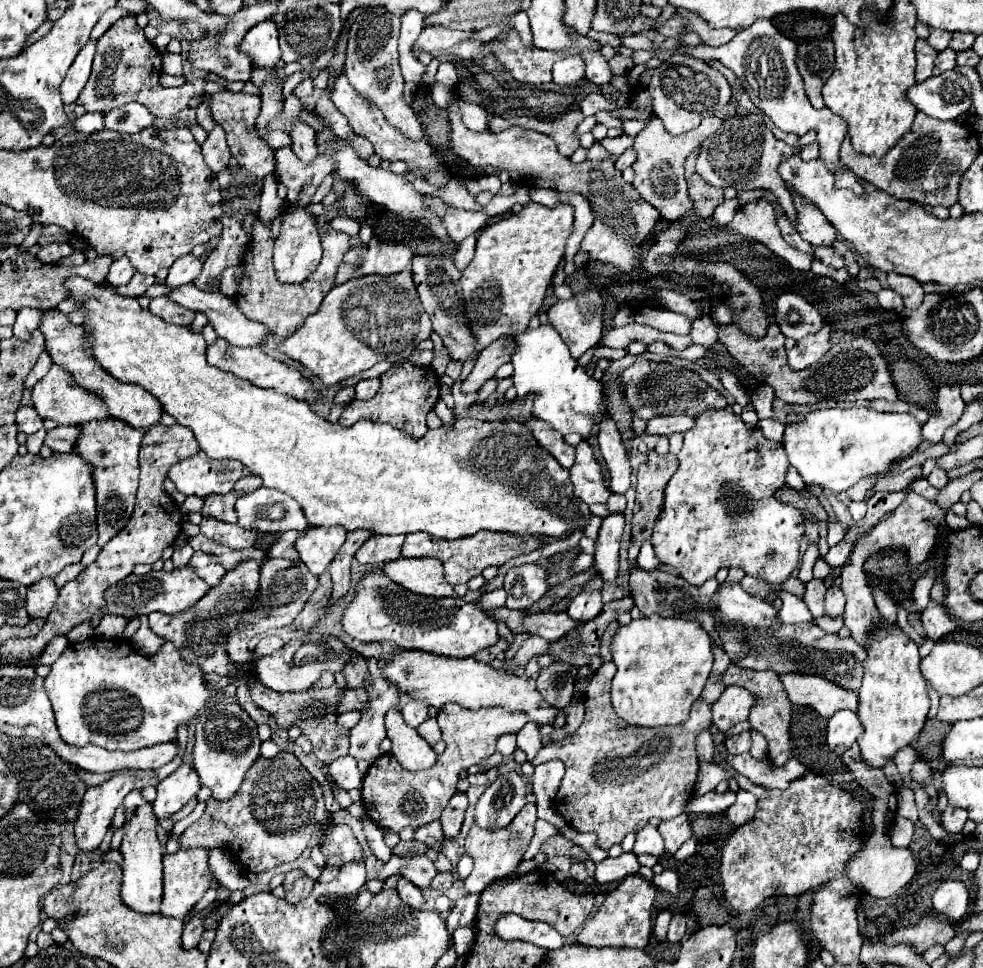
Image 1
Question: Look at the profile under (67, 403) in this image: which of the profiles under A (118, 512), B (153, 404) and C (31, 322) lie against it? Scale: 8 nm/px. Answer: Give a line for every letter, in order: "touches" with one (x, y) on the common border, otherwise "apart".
A: touches (90, 418)
B: touches (82, 386)
C: apart

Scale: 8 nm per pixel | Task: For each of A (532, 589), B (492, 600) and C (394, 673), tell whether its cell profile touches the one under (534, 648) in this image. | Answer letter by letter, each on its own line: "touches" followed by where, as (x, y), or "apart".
A: apart
B: apart
C: touches (506, 672)

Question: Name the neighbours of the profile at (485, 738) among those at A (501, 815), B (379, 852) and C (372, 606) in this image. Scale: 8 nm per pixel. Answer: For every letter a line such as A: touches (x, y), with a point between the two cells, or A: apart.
A: apart
B: touches (374, 822)
C: apart

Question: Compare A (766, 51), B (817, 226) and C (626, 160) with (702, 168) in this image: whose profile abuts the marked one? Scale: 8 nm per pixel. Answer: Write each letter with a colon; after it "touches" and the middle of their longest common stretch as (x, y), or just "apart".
A: touches (810, 130)
B: touches (795, 210)
C: apart

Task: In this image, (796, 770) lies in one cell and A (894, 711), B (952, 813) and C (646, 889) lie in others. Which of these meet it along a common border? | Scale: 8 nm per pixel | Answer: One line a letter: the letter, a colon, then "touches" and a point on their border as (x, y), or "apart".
A: apart
B: apart
C: apart

